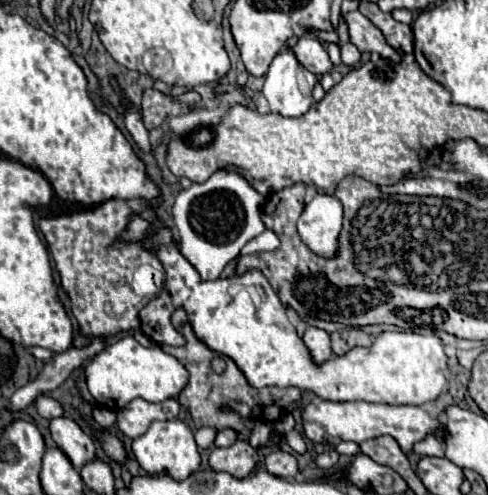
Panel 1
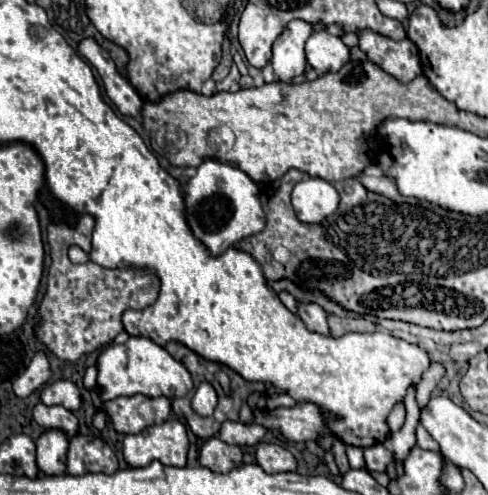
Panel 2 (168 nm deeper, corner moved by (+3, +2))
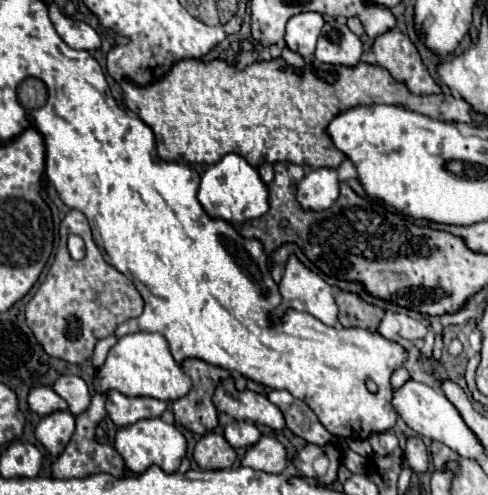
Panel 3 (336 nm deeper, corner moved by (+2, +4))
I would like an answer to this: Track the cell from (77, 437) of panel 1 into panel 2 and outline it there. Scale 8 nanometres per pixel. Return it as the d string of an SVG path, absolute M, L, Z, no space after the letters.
M38 402L34 406L32 416L42 428L60 428L68 436L78 434L78 420L76 420L76 416L70 410L66 410L64 406L58 406L58 404L56 406L46 406L46 404Z

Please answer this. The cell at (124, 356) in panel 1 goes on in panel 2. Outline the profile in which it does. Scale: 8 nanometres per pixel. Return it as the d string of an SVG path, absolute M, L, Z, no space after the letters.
M130 336L128 342L124 344L106 346L106 350L98 356L96 366L98 366L96 392L102 398L102 402L118 396L136 396L136 394L144 394L148 398L156 396L180 398L194 388L190 372L178 360L174 360L162 346L142 336Z

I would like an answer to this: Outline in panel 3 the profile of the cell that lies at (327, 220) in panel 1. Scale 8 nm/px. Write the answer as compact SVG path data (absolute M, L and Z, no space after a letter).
M319 168L307 174L297 186L297 200L303 210L327 210L339 198L337 172L331 168Z

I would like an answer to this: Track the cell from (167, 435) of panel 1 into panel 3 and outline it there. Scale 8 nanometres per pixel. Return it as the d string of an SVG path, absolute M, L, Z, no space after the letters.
M151 418L121 428L115 436L115 448L123 456L125 466L133 472L145 472L151 464L161 466L165 472L175 472L187 452L187 440L173 424L167 424L161 418Z

